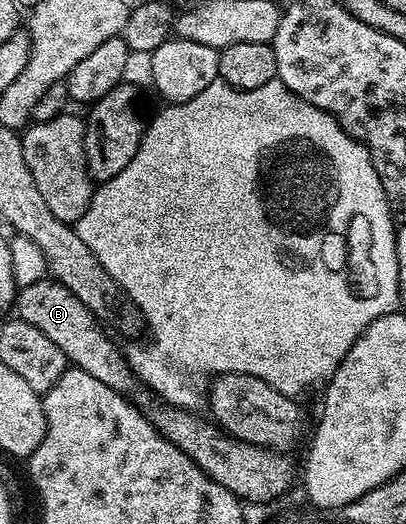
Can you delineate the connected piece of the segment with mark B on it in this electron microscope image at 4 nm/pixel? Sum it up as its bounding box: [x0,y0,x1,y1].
[16,278,295,505]

